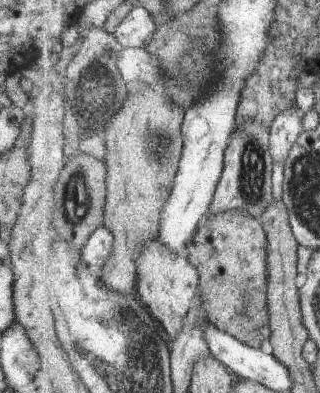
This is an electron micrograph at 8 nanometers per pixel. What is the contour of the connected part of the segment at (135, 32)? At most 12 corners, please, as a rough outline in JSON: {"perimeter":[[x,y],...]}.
{"perimeter":[[140,5],[115,28],[124,48],[144,48],[159,22]]}

